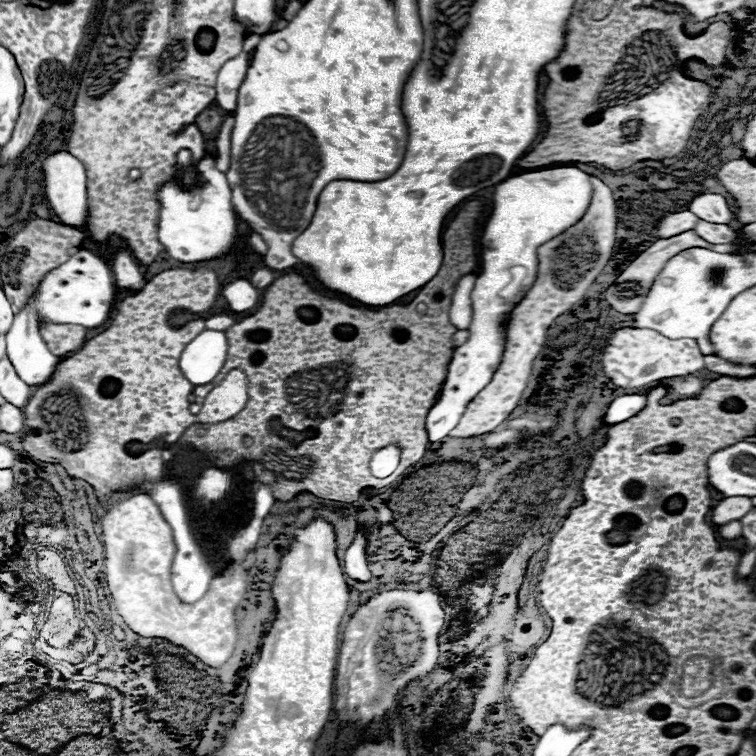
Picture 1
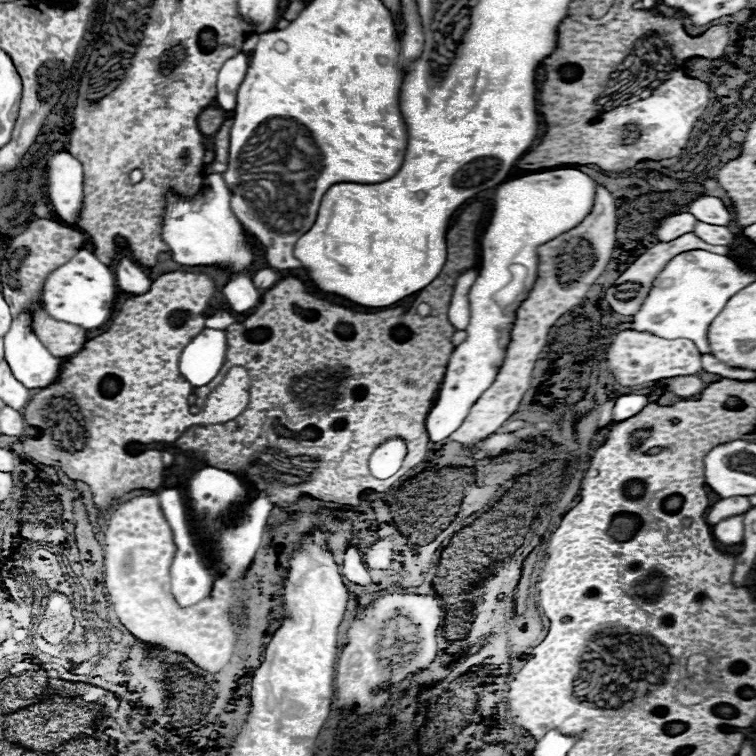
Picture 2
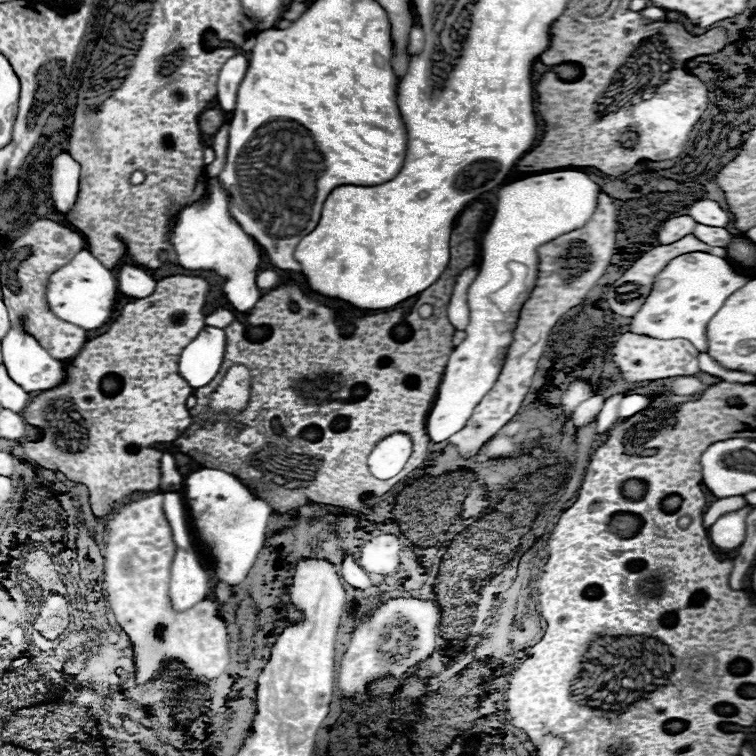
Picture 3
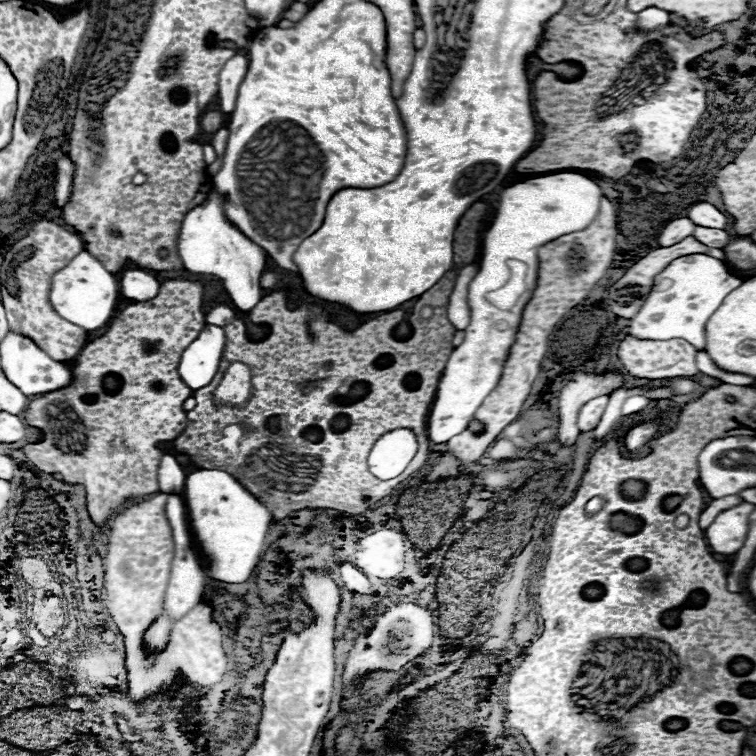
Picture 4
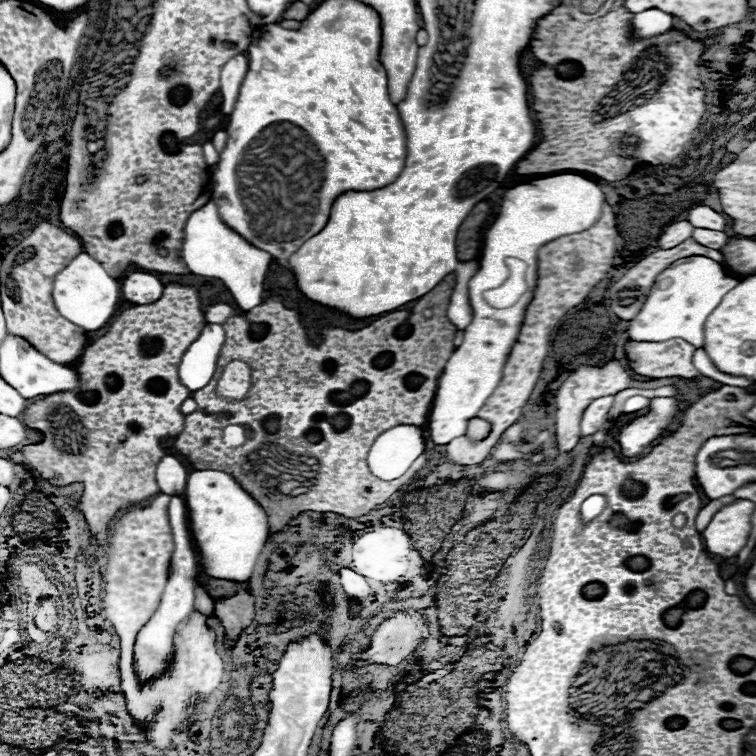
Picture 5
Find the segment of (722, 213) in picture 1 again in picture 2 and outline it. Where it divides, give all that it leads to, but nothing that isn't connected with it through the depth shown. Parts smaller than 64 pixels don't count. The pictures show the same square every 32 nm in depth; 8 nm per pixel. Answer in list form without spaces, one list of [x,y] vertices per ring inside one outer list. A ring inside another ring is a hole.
[[[700,196],[696,198],[690,206],[690,214],[706,224],[714,224],[714,226],[728,226],[728,222],[732,220],[732,214],[724,208],[724,204],[718,198],[712,196]]]

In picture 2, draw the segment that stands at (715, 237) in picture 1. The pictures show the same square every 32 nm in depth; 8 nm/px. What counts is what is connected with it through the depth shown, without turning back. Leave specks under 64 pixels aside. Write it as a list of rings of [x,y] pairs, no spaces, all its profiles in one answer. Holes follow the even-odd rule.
[[[702,222],[696,224],[694,234],[696,234],[700,240],[704,240],[704,242],[708,242],[708,244],[712,244],[712,246],[728,246],[728,244],[732,244],[734,238],[736,238],[726,226],[712,226],[712,224],[702,224]]]

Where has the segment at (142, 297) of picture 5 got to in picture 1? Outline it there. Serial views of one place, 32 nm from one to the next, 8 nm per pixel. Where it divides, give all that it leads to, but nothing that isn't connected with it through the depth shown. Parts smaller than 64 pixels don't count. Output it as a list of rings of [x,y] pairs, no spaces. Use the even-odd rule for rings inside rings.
[[[116,248],[112,256],[112,272],[116,278],[116,284],[126,290],[142,290],[146,286],[146,278],[138,266],[138,262],[132,258],[132,254],[126,248]]]

